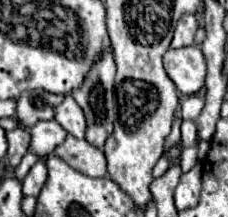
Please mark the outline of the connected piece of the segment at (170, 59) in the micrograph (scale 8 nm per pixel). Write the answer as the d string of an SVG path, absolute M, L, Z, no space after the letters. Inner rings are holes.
M198 45L168 49L164 55L164 67L182 95L194 95L204 87L206 59Z

